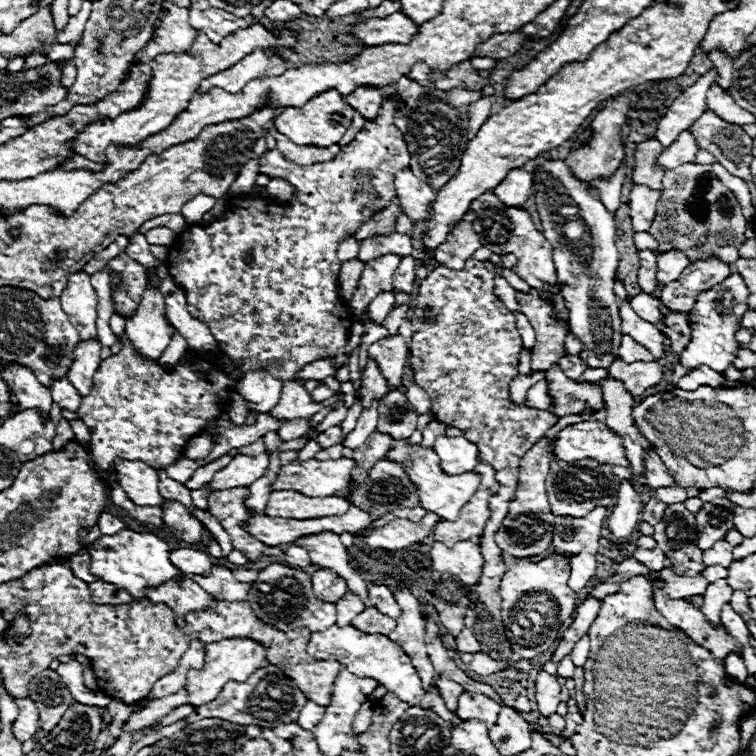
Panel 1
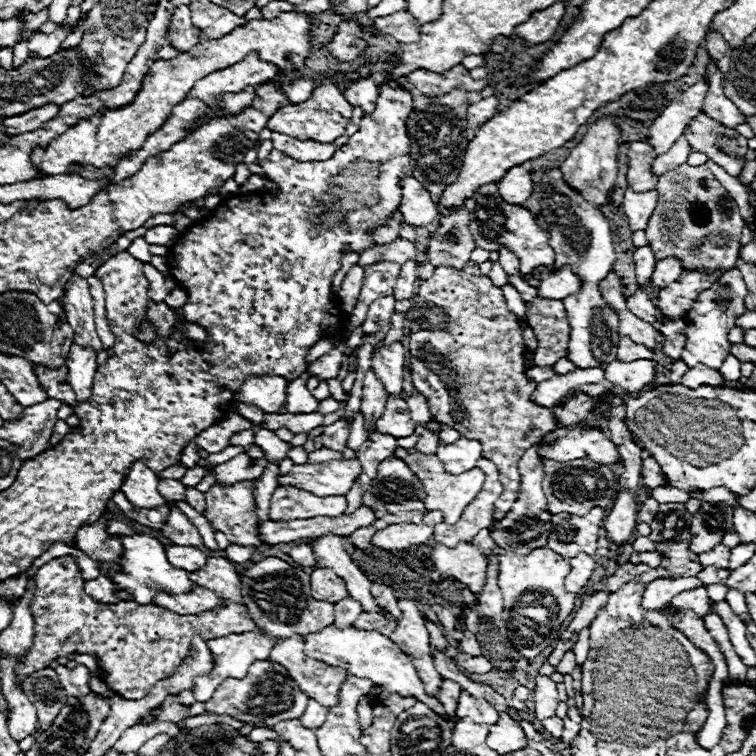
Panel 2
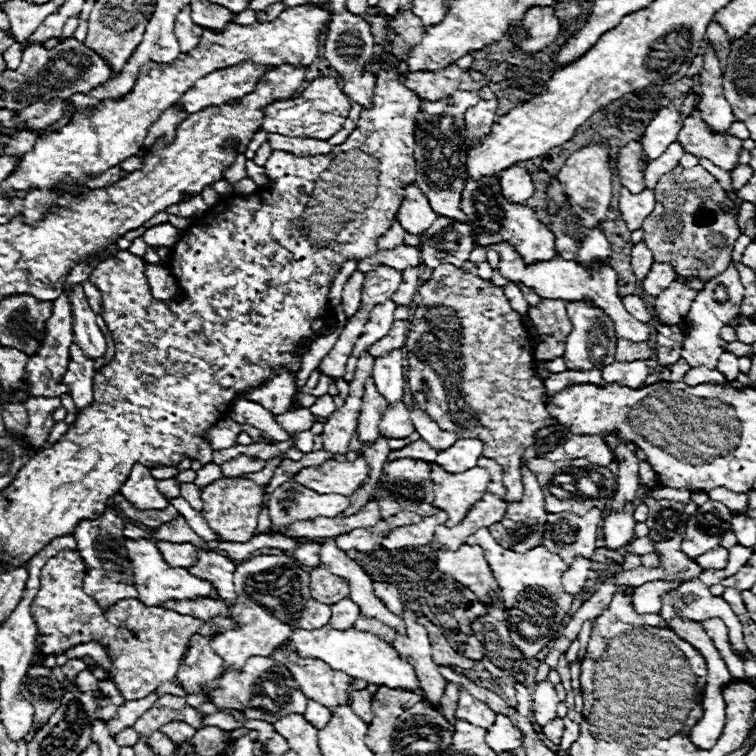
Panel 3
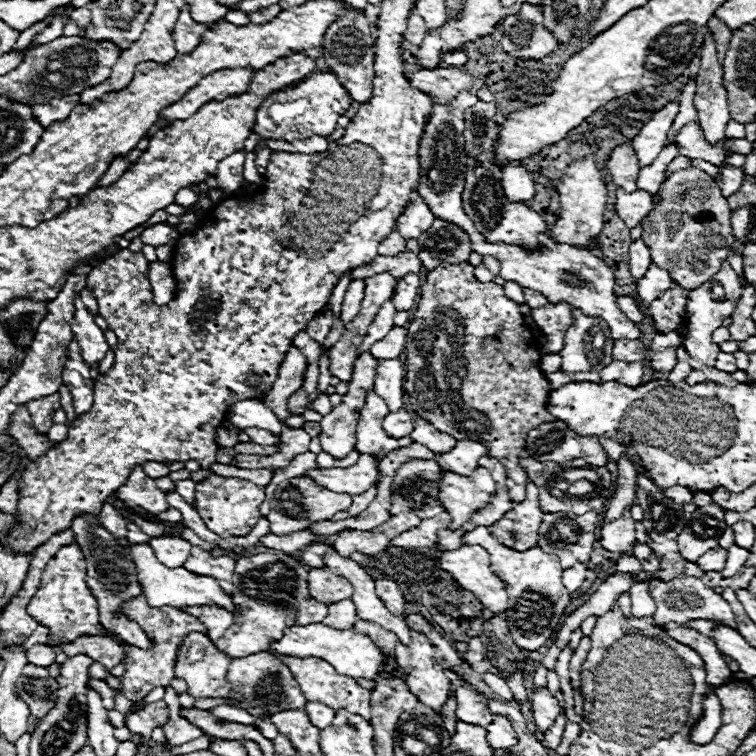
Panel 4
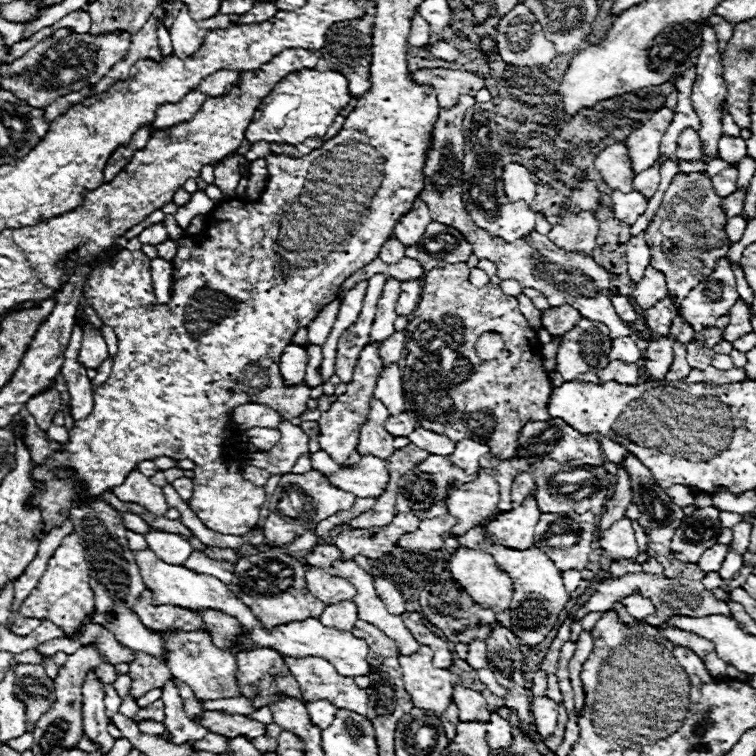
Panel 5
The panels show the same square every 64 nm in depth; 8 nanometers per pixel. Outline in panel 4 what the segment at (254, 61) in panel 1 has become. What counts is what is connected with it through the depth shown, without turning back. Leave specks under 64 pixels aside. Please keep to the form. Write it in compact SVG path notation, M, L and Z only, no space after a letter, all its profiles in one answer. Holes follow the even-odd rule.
M234 68L234 70L222 70L214 72L210 76L204 76L178 104L172 104L170 108L164 108L160 120L186 120L192 114L198 112L208 100L224 100L228 96L246 92L250 78L252 78L252 68Z

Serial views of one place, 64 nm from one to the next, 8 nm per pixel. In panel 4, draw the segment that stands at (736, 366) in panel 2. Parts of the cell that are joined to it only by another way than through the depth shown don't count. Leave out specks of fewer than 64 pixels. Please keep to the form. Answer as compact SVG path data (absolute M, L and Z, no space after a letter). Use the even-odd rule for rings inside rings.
M720 352L718 354L718 360L716 360L716 368L722 370L722 372L734 372L736 370L736 360L732 354L726 354L726 352Z

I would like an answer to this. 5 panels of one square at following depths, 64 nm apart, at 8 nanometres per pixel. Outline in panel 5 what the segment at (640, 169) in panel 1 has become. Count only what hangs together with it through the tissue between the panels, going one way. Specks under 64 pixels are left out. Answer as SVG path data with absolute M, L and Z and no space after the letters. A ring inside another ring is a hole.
M616 142L612 146L606 146L596 158L594 168L602 174L602 180L610 190L620 192L632 192L632 164L628 158L628 150L622 142Z

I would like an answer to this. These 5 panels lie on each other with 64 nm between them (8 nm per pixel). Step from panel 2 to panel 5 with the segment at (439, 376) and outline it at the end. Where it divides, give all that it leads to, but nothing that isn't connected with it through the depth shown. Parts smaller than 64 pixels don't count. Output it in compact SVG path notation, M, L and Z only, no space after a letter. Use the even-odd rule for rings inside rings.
M446 264L444 268L432 268L430 272L426 272L426 278L424 278L424 286L422 286L422 296L420 296L420 302L416 306L416 310L412 312L412 320L408 322L408 328L406 328L406 366L402 370L402 382L404 382L404 392L406 392L406 398L408 398L408 404L410 404L410 410L414 412L416 420L420 426L424 428L430 428L432 432L438 432L442 436L450 436L450 440L458 442L458 440L464 440L466 436L470 436L472 440L482 440L486 446L490 446L490 454L492 456L498 456L502 460L506 458L514 458L516 456L516 450L518 450L518 432L520 428L524 426L526 420L548 420L550 414L548 414L548 400L550 400L550 394L554 390L554 386L550 384L550 378L548 378L548 372L542 368L542 354L540 354L540 340L536 338L536 330L528 324L528 320L520 314L518 310L518 300L514 296L506 296L498 284L486 284L482 288L476 288L470 284L468 280L470 276L470 268L466 264ZM484 332L496 332L502 336L504 340L504 350L496 356L496 360L482 360L476 352L476 340L480 334ZM522 472L522 474L518 474L518 478L514 478L512 502L514 504L522 504L522 500L526 500L528 494L536 494L536 484L526 472Z

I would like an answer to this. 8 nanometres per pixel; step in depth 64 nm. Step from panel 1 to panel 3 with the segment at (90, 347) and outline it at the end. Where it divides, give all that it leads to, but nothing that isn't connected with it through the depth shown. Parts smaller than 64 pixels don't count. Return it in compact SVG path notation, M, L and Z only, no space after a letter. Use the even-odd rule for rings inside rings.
M72 344L70 346L70 362L64 374L64 384L70 390L70 396L76 408L86 408L93 402L94 360L86 358L84 352Z

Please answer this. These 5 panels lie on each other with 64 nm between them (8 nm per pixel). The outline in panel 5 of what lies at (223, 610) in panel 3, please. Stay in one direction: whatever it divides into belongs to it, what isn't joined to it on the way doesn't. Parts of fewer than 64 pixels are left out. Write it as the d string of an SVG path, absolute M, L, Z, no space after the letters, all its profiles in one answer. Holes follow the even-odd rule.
M200 610L202 618L204 618L204 624L214 640L214 644L218 644L218 648L222 650L228 650L230 654L238 654L238 648L234 648L228 640L228 636L234 636L234 634L240 634L242 628L240 628L240 622L232 616L226 616L218 610Z

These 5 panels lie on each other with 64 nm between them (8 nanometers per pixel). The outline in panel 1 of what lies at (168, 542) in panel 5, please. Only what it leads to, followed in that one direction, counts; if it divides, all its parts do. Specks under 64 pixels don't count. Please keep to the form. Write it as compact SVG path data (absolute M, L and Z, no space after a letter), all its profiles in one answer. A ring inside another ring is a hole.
M194 548L172 550L170 560L184 574L208 574L212 568L212 556Z

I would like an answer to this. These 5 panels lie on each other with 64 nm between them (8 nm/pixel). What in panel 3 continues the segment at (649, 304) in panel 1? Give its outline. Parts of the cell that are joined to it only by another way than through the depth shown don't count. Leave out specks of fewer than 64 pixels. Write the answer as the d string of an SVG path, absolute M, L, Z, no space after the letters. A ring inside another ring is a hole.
M624 296L624 298L622 298L622 304L624 304L626 312L630 312L630 316L634 316L636 320L648 322L648 320L652 320L652 316L654 316L654 312L648 310L646 302L644 302L640 296Z

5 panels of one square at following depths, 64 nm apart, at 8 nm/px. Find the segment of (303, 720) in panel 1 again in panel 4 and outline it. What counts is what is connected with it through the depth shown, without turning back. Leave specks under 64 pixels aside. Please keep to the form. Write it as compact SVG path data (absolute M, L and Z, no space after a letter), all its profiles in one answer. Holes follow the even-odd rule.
M306 702L306 714L310 716L310 722L316 728L324 730L326 726L332 724L332 720L336 716L336 710L326 706L326 704L322 704L322 702Z

